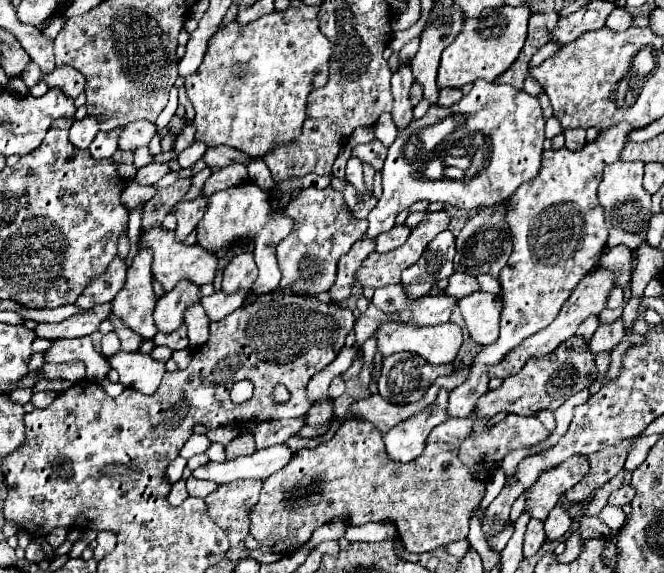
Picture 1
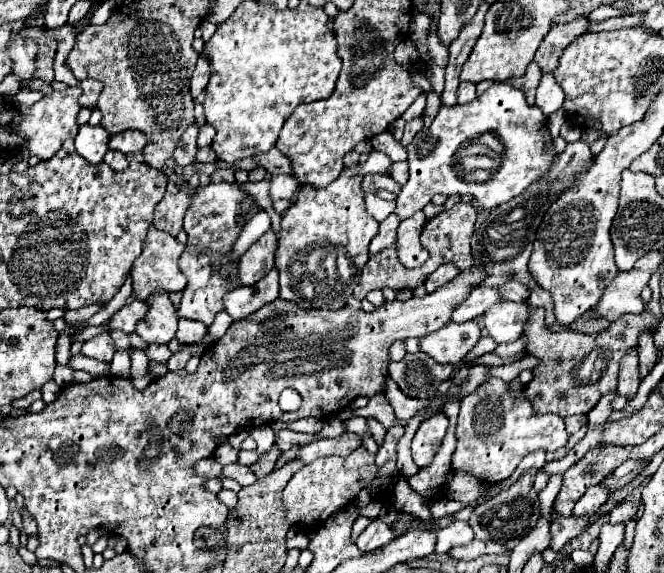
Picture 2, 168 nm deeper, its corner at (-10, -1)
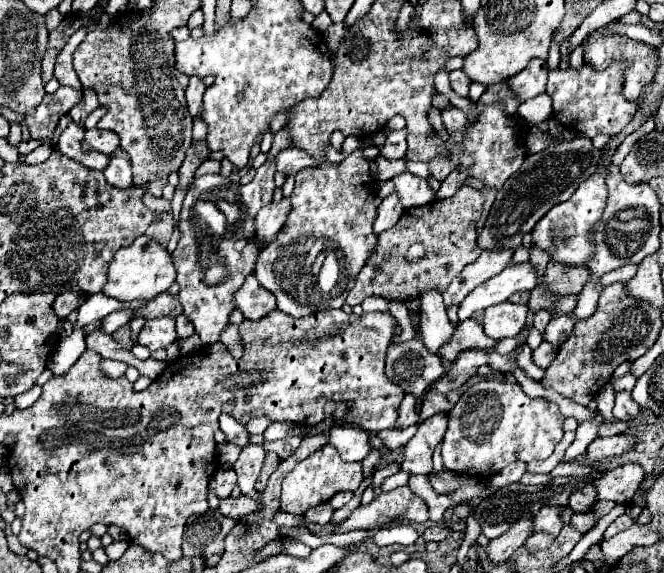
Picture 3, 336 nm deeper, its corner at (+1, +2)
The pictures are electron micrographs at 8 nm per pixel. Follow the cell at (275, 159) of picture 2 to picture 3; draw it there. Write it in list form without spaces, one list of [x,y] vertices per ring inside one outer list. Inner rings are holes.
[[[284,148],[278,156],[276,156],[276,170],[284,172],[286,176],[294,176],[296,172],[300,172],[306,166],[314,166],[314,160],[298,148]]]

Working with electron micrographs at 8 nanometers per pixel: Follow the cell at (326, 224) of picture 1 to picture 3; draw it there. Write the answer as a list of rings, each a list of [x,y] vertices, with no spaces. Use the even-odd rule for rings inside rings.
[[[356,150],[338,164],[324,162],[296,174],[296,186],[290,196],[292,208],[286,216],[284,228],[278,232],[276,240],[260,252],[254,272],[258,282],[276,296],[282,312],[290,316],[306,316],[318,310],[342,308],[360,268],[376,246],[376,234],[372,232],[372,222],[376,218],[376,206],[372,202],[376,196],[376,184],[370,176],[368,164],[370,162],[360,154],[360,150]]]

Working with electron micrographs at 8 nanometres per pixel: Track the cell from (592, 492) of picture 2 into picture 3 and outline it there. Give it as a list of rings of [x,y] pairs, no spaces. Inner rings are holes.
[[[622,464],[616,470],[610,470],[604,476],[596,478],[592,486],[596,488],[598,500],[612,500],[618,504],[626,504],[632,500],[642,478],[644,472],[638,464]]]

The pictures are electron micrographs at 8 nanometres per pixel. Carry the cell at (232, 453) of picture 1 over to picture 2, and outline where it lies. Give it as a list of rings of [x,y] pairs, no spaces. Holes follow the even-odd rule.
[[[275,445],[269,453],[265,453],[265,455],[259,459],[259,463],[257,463],[255,467],[251,467],[251,471],[253,471],[257,477],[265,477],[265,475],[269,475],[269,473],[275,469],[275,463],[277,463],[279,457],[281,457],[281,451],[279,451],[277,445]]]

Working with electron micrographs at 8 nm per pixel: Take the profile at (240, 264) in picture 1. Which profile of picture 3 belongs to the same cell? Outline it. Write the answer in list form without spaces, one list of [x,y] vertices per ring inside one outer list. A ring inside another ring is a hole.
[[[284,198],[280,204],[268,204],[256,214],[252,236],[258,244],[264,246],[266,242],[272,242],[276,238],[276,234],[280,232],[282,224],[284,224],[288,208],[290,208],[290,200]]]

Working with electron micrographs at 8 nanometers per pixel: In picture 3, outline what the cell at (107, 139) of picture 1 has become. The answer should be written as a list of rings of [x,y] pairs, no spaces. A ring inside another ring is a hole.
[[[110,156],[108,166],[104,168],[104,176],[112,186],[128,188],[132,184],[132,170],[130,162],[124,156]]]

